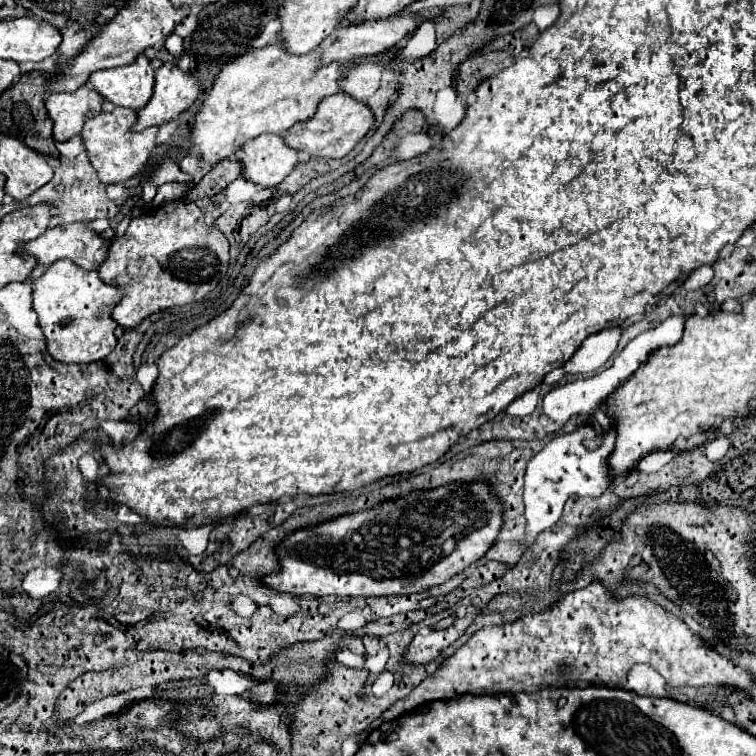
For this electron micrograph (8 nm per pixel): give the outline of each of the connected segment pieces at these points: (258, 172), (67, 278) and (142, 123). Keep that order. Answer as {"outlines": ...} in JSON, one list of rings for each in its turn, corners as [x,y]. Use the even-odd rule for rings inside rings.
{"outlines":[[[[260,135],[246,141],[236,159],[242,163],[242,177],[260,187],[276,187],[298,163],[296,151],[284,147],[280,135]]],[[[66,259],[48,267],[32,285],[32,309],[38,313],[48,353],[62,363],[94,363],[110,355],[116,347],[116,321],[112,319],[116,299],[120,291],[100,281],[98,271],[86,271]]],[[[164,63],[156,71],[154,93],[146,107],[138,111],[138,121],[132,131],[142,131],[146,127],[160,127],[176,119],[186,111],[200,95],[200,83],[194,75],[178,69],[172,63]]]]}

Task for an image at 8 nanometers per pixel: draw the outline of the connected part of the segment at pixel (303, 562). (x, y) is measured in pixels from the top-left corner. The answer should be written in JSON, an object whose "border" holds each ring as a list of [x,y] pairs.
{"border":[[[456,483],[452,487],[438,487],[436,491],[414,491],[406,497],[378,503],[376,507],[336,517],[328,523],[294,531],[278,547],[280,573],[264,577],[264,585],[274,591],[290,593],[304,599],[320,597],[380,597],[410,595],[440,585],[458,571],[476,563],[488,547],[496,541],[500,531],[500,503],[484,491],[484,483]]]}

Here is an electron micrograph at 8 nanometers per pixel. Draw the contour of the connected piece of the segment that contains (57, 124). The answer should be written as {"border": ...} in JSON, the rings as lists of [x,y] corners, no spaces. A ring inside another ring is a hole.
{"border":[[[82,85],[74,93],[52,93],[46,97],[44,105],[54,121],[54,141],[68,141],[70,137],[80,133],[80,127],[88,117],[102,111],[104,97],[96,93],[92,87]]]}

